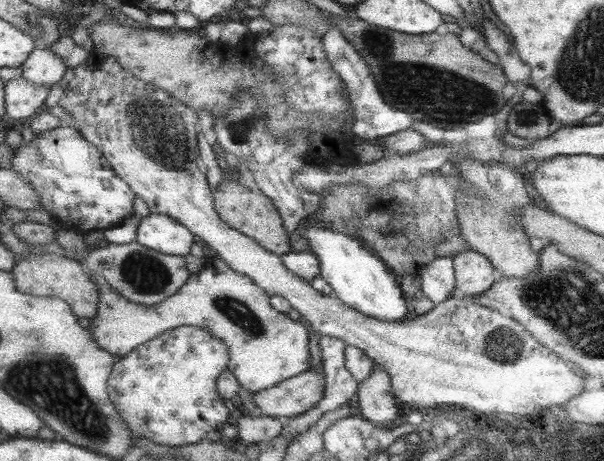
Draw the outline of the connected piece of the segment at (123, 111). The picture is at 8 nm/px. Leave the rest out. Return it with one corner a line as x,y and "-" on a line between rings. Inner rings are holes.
92,50
87,63
69,69
60,84
65,90
65,98
59,106
72,116
75,120
74,127
85,139
102,150
113,170
143,199
150,215
169,215
184,223
199,242
209,244
216,256
224,259
233,270
252,278
270,297
279,295
286,298
311,330
323,337
344,340
347,345
363,350
375,364
381,365
392,376
395,397
409,404
412,409
469,408
476,414
496,412
517,422
525,422
544,408
566,405
587,390
586,378
577,376
565,359
541,345
529,330
503,309
491,310
491,307
481,306
475,300
457,300
451,297
424,315
410,316
401,321
386,321
355,310
335,295
324,295
305,279
293,274
285,266
283,257
267,250
249,235
235,230
218,214
214,204
215,189
199,167
199,115
195,114
195,110
185,106
185,102
179,98
174,98
169,90
162,90
153,82
145,82
123,70
117,57

